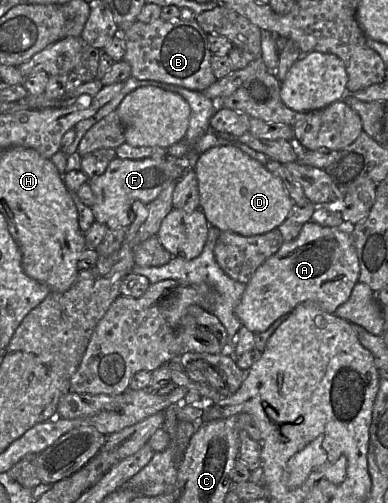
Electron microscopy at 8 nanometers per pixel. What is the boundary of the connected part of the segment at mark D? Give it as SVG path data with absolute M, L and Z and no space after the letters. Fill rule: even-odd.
M234 145L206 150L196 159L194 171L198 179L199 208L209 226L220 231L242 236L265 234L279 227L295 205L280 177Z

